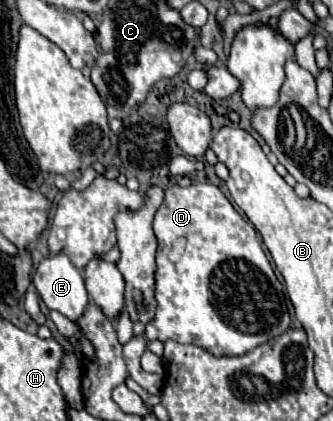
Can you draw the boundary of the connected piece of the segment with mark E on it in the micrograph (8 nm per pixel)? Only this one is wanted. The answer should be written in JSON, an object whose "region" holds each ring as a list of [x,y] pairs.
{"region":[[[65,253],[47,255],[37,265],[31,283],[49,309],[57,309],[73,321],[81,317],[89,303],[83,273],[69,261]]]}

